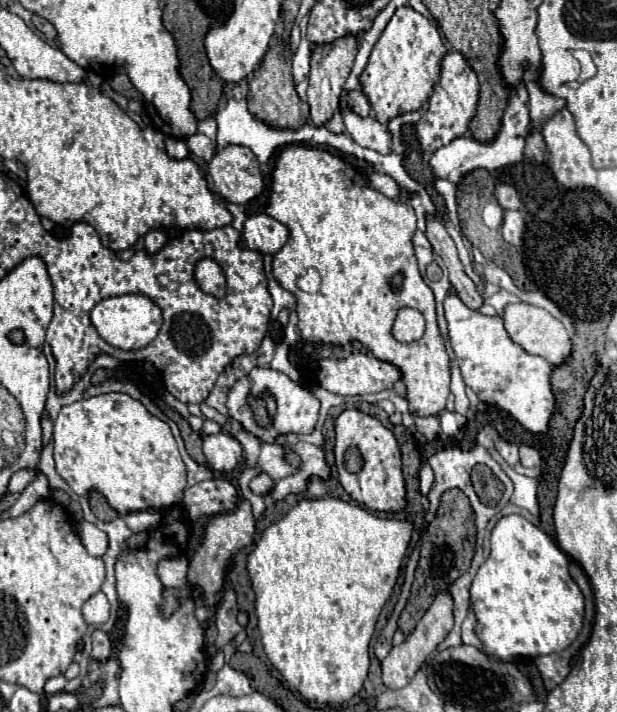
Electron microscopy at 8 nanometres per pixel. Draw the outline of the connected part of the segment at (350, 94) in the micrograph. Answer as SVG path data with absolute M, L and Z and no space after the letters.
M353 90L345 91L340 98L340 107L349 107L355 113L359 113L361 117L367 117L371 107L369 107L369 99L363 91Z

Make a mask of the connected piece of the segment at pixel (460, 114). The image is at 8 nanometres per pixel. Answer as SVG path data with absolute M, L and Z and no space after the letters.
M449 51L443 59L441 79L435 85L433 95L429 97L429 109L427 113L423 113L423 117L415 127L421 149L425 153L433 153L439 147L461 137L469 129L471 119L477 115L477 101L479 101L479 83L475 71L469 67L469 63L461 53Z

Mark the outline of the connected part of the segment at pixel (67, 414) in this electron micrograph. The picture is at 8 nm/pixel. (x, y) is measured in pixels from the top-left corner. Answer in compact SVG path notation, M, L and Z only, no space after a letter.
M107 393L67 405L53 421L57 473L77 495L97 491L125 517L133 511L181 503L187 469L171 429L125 393Z

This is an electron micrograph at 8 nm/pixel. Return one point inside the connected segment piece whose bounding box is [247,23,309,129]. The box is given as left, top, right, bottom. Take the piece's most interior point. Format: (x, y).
(272, 98)

